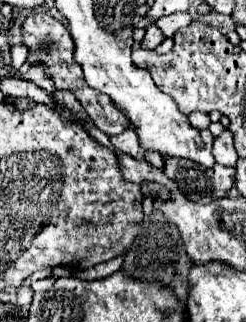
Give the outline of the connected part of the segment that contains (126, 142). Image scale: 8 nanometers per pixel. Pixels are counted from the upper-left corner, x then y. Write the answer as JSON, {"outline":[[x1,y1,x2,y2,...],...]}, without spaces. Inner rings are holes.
{"outline":[[125,130,119,136,111,136,111,142,117,150,121,150,121,152,137,158,137,160,145,160,147,150,137,144,137,134,133,134,133,130]]}

